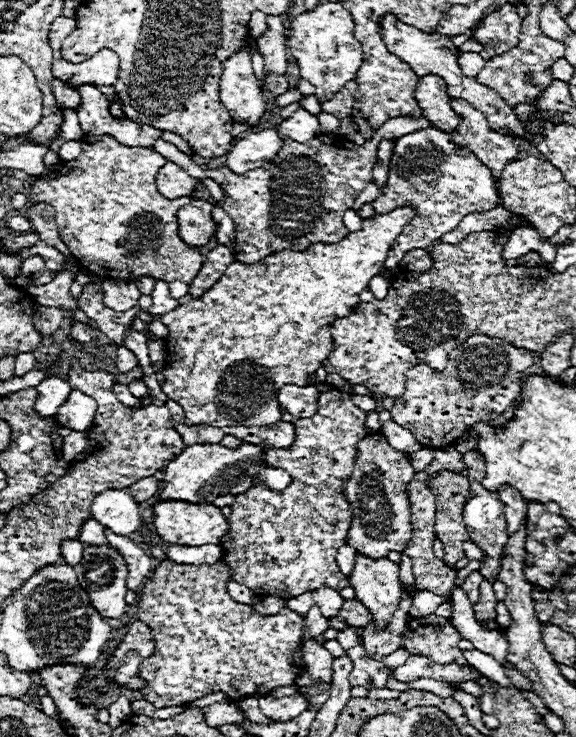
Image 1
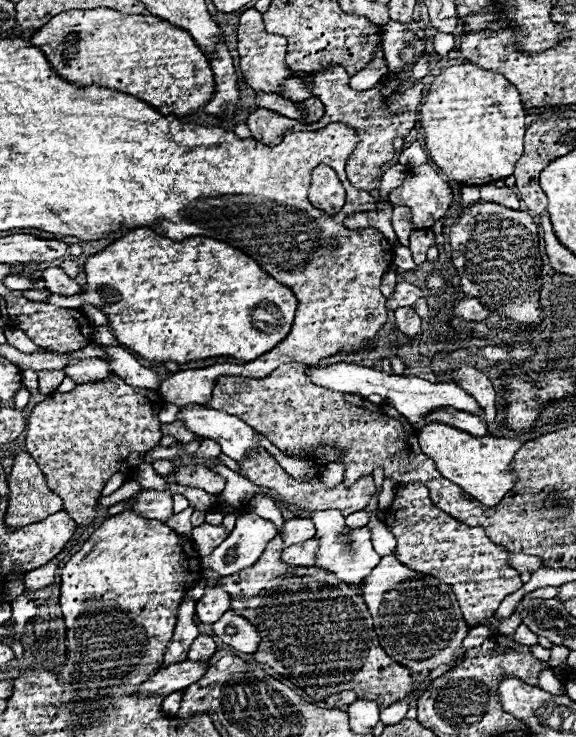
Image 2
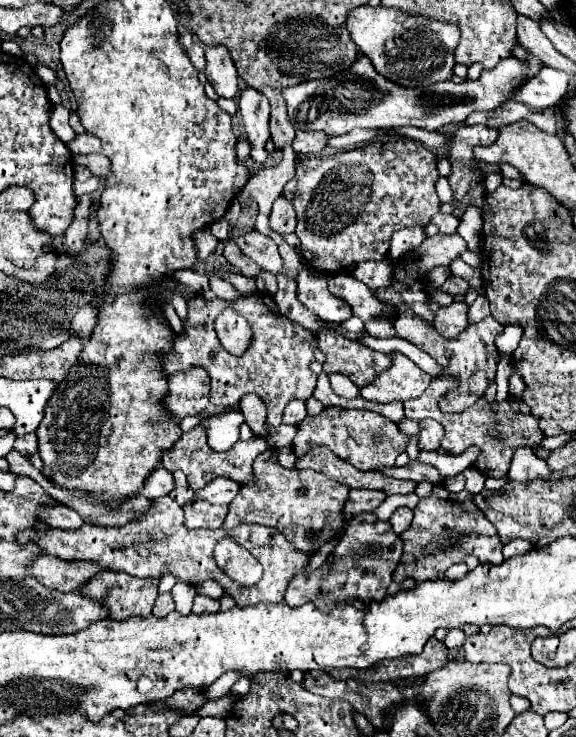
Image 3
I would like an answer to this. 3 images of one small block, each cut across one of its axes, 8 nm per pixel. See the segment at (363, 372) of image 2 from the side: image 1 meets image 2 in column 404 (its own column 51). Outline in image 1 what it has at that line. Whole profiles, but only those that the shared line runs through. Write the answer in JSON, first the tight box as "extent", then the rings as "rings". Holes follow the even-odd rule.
{"extent":[34,376,72,418],"rings":[[[56,376],[44,378],[36,386],[36,390],[38,390],[38,398],[34,402],[34,410],[40,418],[54,418],[60,404],[64,404],[68,394],[72,392],[68,380],[62,380],[62,378],[56,378]]]}

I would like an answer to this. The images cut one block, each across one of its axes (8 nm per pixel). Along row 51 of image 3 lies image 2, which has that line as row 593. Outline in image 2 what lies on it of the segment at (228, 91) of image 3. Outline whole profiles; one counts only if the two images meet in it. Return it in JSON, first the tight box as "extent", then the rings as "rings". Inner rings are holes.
{"extent":[196,588,230,624],"rings":[[[208,588],[196,602],[196,618],[202,624],[214,624],[226,610],[230,610],[230,596],[220,588]]]}

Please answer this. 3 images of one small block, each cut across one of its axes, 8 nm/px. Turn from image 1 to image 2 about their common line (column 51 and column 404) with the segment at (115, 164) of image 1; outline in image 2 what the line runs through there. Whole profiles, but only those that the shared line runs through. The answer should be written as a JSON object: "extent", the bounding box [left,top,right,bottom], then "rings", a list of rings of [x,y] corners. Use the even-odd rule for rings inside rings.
{"extent":[388,164,452,230],"rings":[[[422,164],[408,168],[406,180],[390,192],[388,200],[394,206],[408,206],[412,210],[412,226],[418,230],[430,228],[446,214],[452,190],[430,164]]]}

